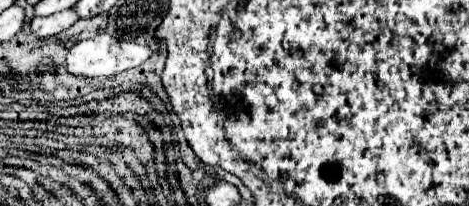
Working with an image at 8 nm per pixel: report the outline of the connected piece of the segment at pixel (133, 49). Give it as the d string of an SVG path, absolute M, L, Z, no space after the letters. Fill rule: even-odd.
M95 35L79 41L67 55L67 71L85 77L111 77L141 65L151 55L149 47L117 41L113 35Z

